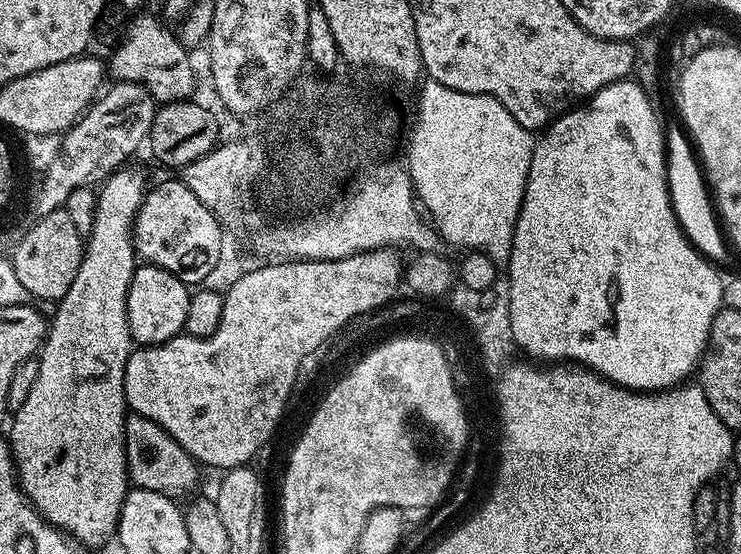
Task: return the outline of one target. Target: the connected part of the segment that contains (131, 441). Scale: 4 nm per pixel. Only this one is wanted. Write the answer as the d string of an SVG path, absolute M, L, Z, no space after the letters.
M125 415L124 449L128 478L135 487L154 490L173 498L181 498L180 496L195 490L196 479L200 476L199 470L201 471L197 461L186 450L182 450L182 446L174 442L174 438L170 438L170 434L158 422L145 416Z

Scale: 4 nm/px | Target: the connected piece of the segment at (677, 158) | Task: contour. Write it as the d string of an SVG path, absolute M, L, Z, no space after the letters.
M683 127L668 128L666 132L666 155L668 157L668 193L672 199L672 209L678 222L684 228L689 242L708 257L709 260L719 261L720 236L722 240L722 224L714 207L713 197L706 183L702 165L694 151L694 145L686 135Z

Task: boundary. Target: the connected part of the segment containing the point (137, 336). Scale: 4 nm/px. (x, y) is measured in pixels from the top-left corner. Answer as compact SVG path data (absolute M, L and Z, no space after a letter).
M141 263L130 282L130 290L126 298L126 318L130 322L130 334L133 345L151 346L164 344L184 332L186 322L186 306L190 306L190 288L178 279L170 270L162 270L156 264Z

